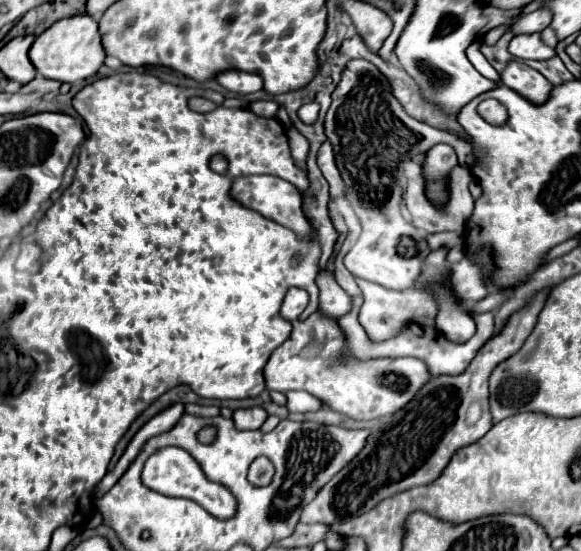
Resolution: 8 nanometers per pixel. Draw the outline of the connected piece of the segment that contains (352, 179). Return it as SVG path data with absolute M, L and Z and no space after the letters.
M363 58L351 60L343 74L341 80L333 92L333 104L327 112L325 118L325 134L329 138L329 142L333 144L335 150L335 160L341 168L341 176L345 180L347 186L347 200L351 202L357 218L361 220L363 232L357 240L357 244L349 250L349 254L343 258L345 268L363 280L381 284L389 290L407 290L413 288L419 274L421 274L421 260L425 260L425 256L431 252L425 238L421 238L419 230L409 224L399 210L399 200L401 200L401 188L399 188L399 178L403 176L403 164L413 158L417 152L427 152L429 148L433 148L439 142L445 142L449 146L455 148L457 156L459 156L459 164L465 168L471 168L473 164L477 164L477 156L473 152L473 146L465 140L461 140L459 136L451 134L451 132L443 132L437 130L433 126L427 126L415 118L411 118L403 106L399 104L399 100L393 96L389 80L377 70L377 66L373 66L371 62L365 62Z

